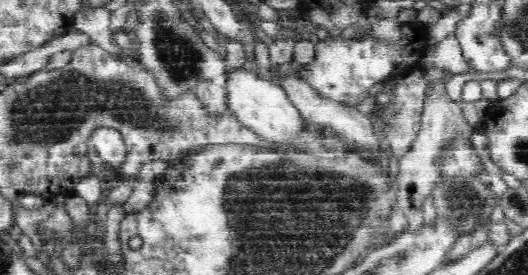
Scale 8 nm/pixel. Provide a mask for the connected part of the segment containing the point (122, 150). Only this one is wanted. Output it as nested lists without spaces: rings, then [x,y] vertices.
[[[103,128],[97,130],[91,138],[93,147],[99,153],[103,163],[116,171],[124,171],[128,158],[126,143],[123,136],[114,129]]]

